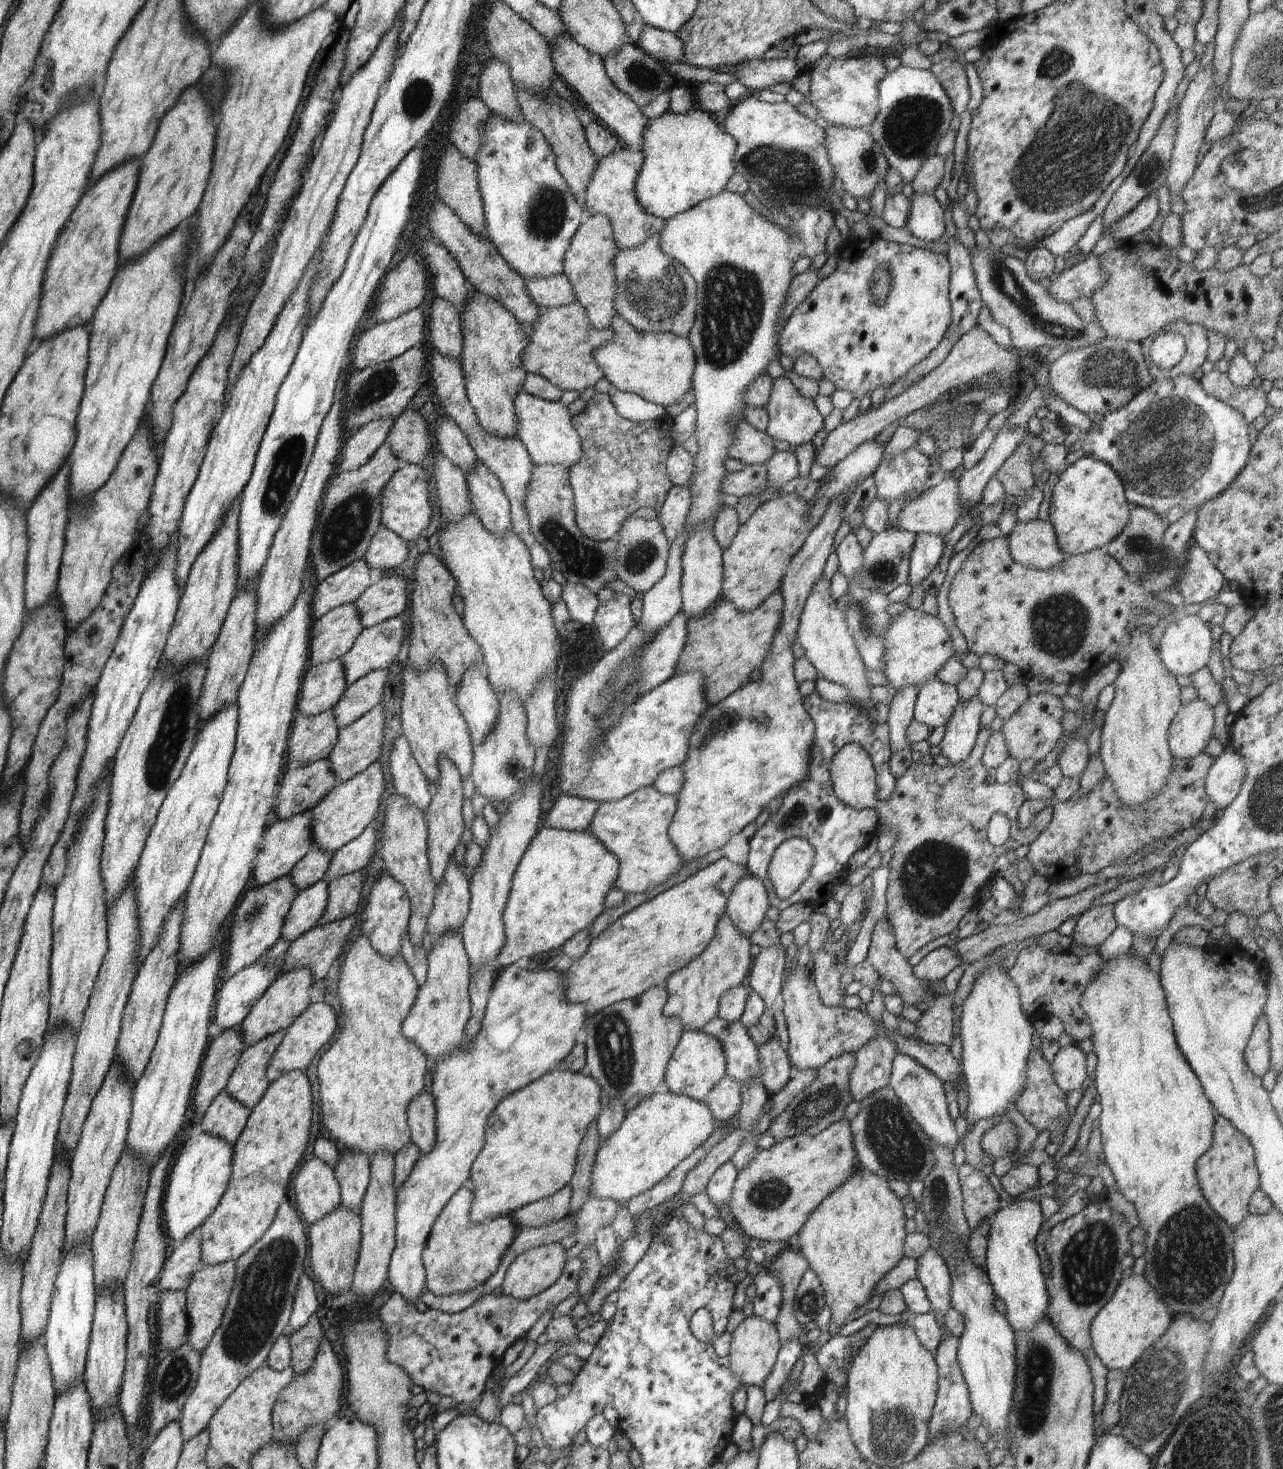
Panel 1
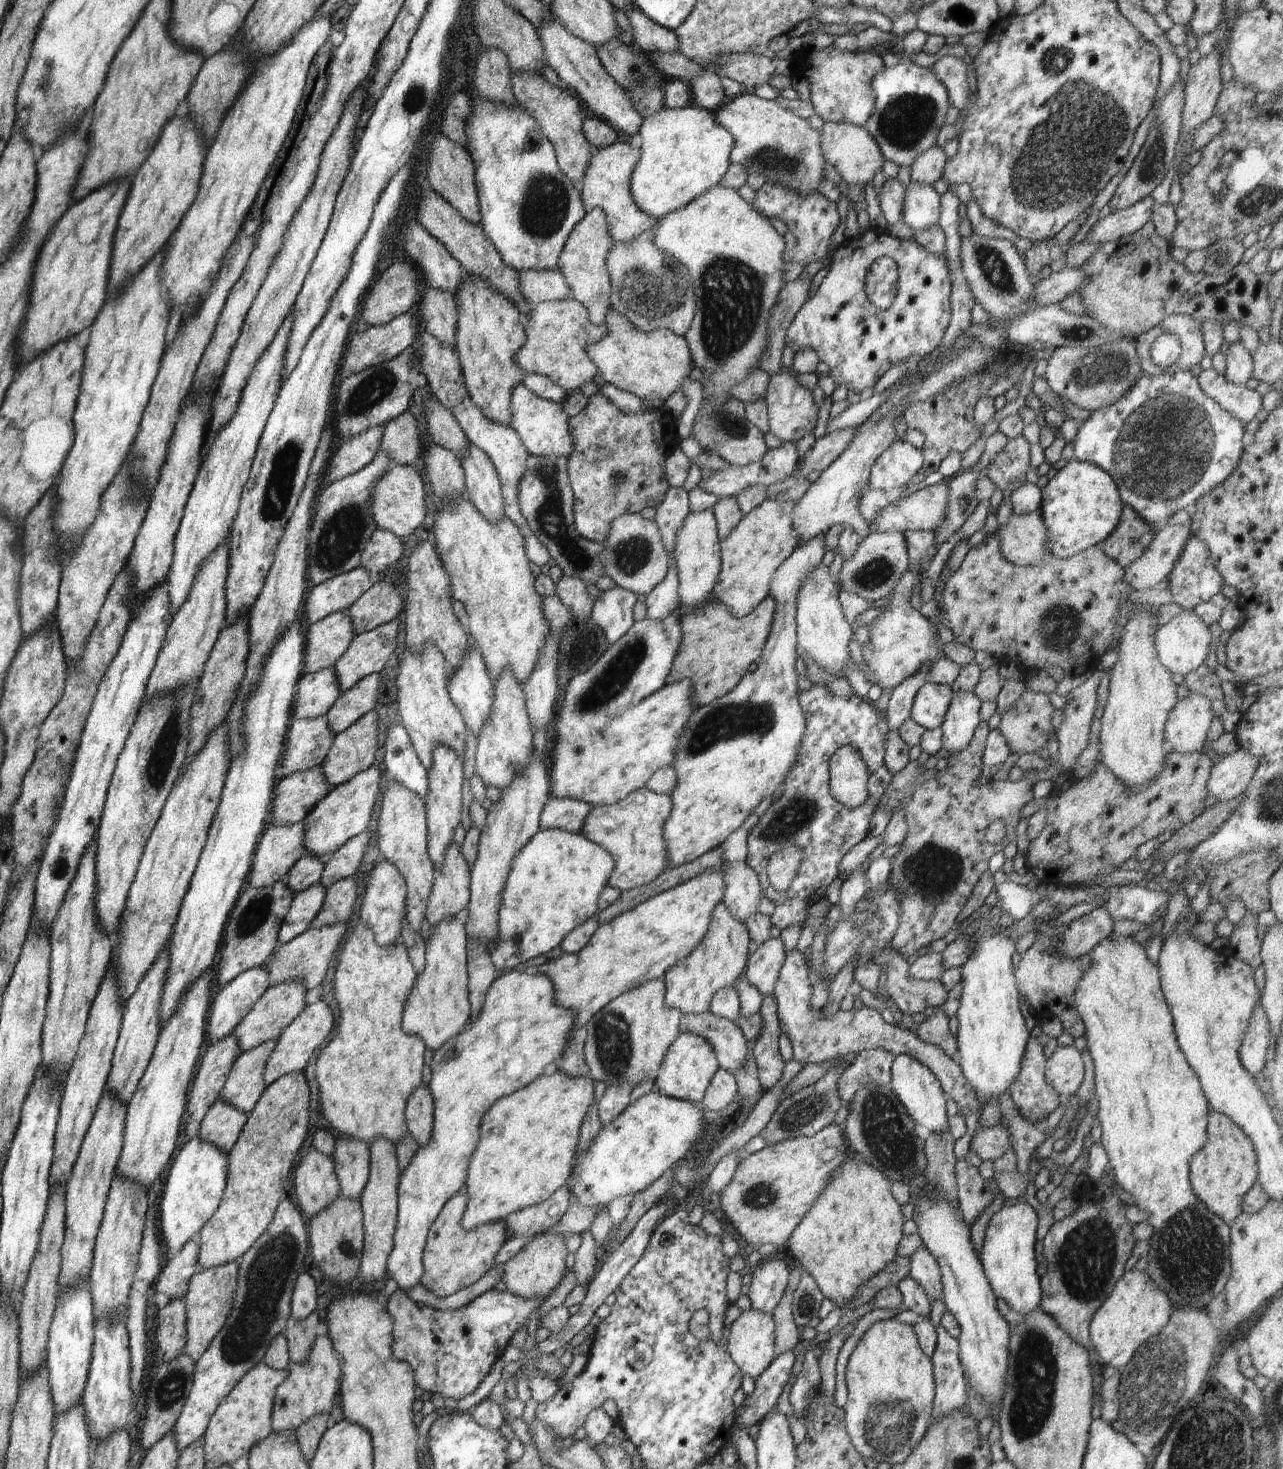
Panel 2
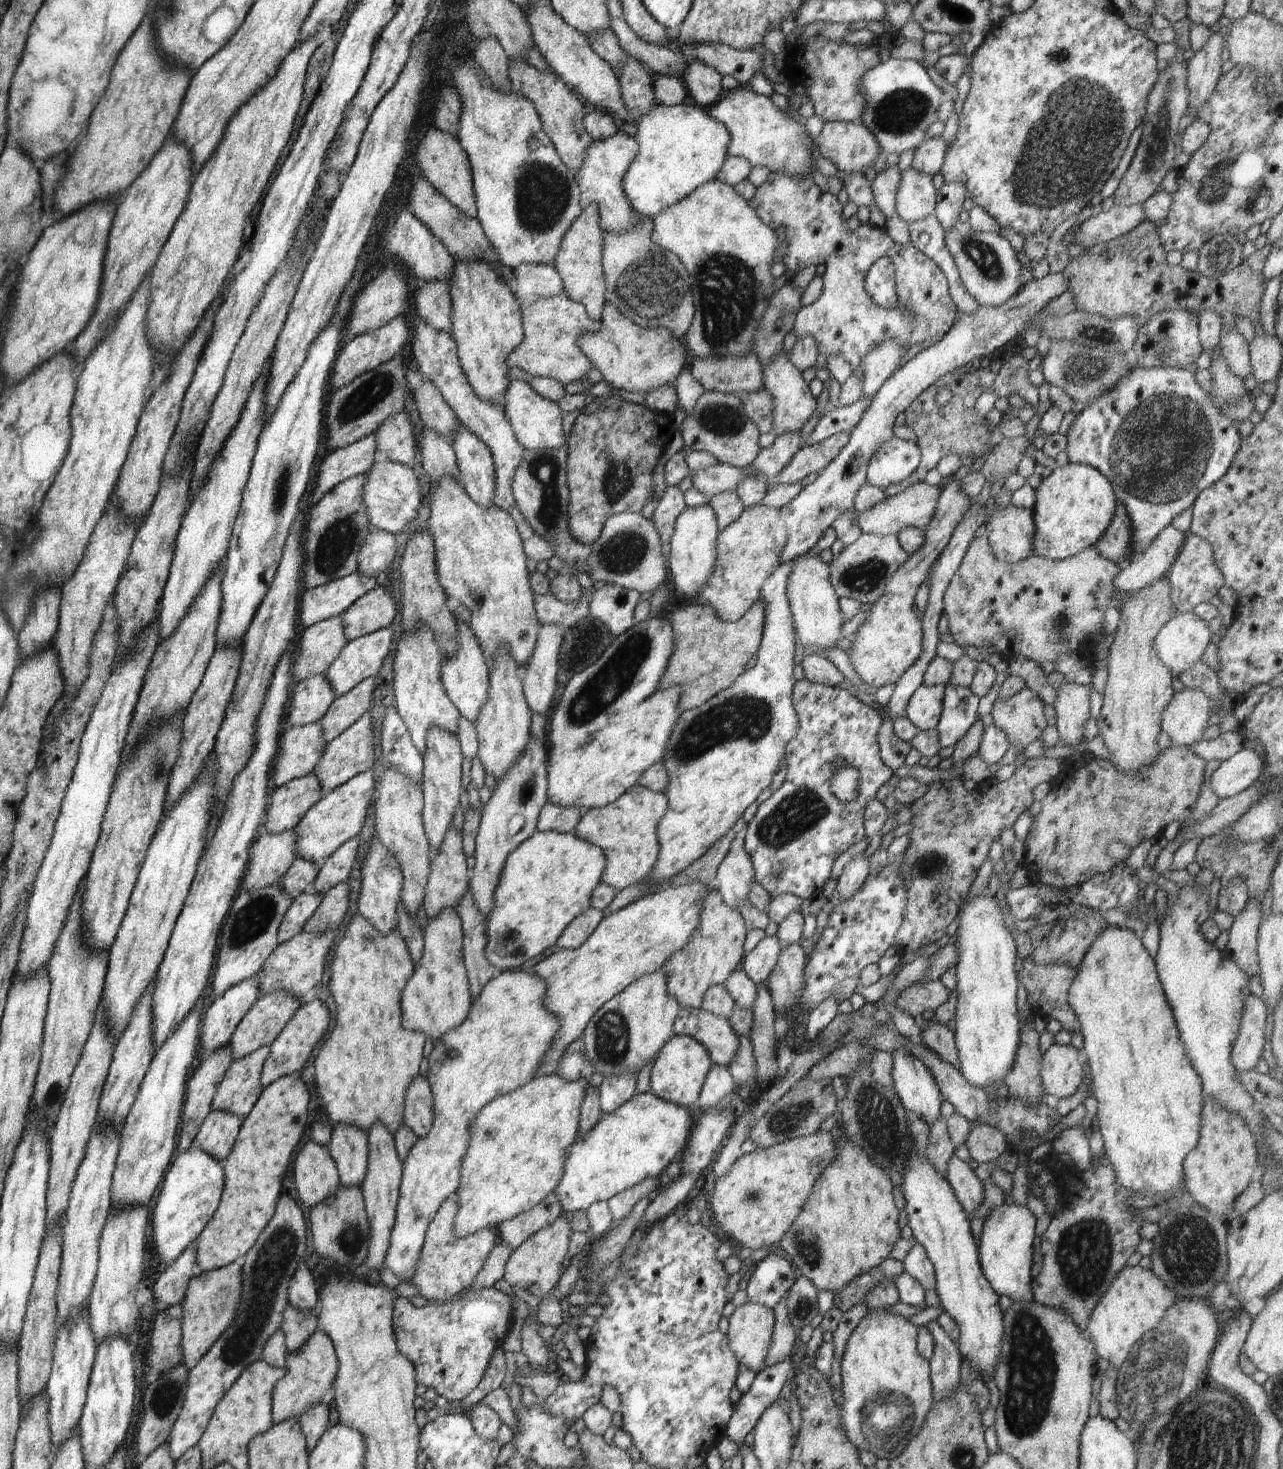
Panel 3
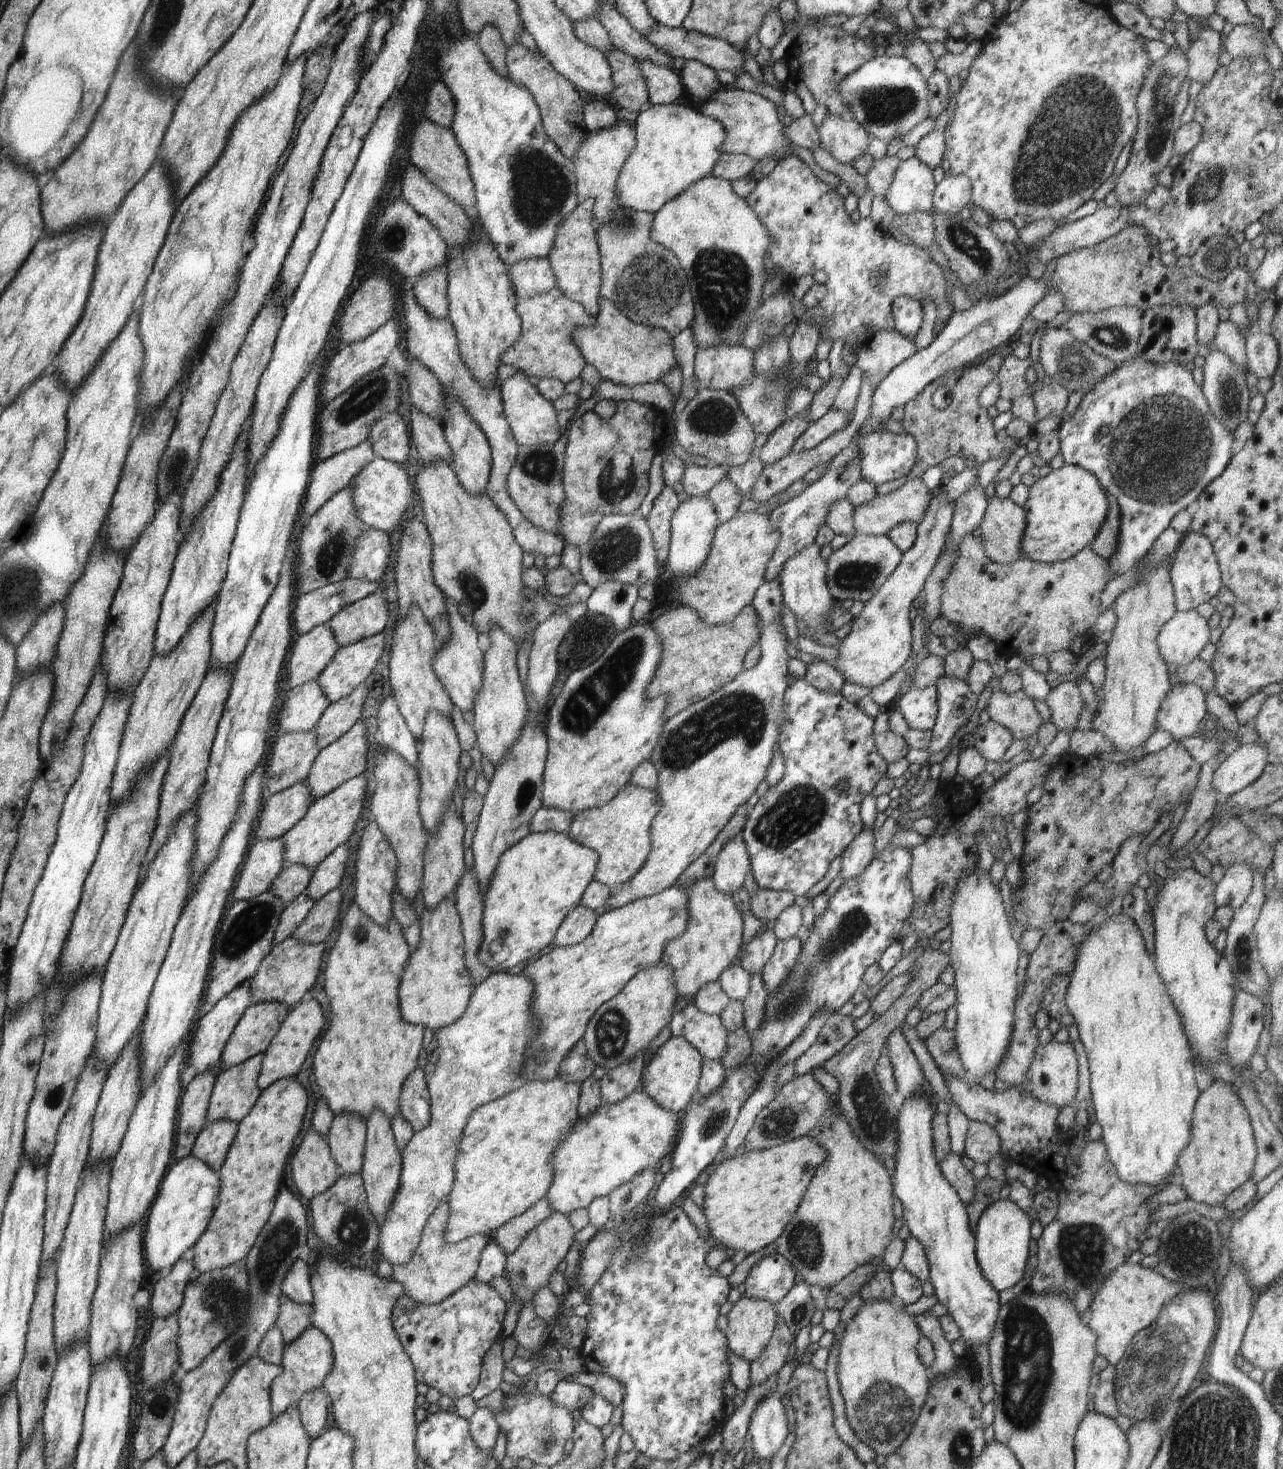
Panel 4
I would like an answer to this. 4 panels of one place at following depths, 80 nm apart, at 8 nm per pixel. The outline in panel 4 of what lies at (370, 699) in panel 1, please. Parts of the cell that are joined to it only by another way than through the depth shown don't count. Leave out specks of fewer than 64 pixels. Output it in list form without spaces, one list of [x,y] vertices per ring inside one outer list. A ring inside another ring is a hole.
[[[359,684],[347,697],[330,703],[320,717],[314,730],[316,746],[322,750],[346,734],[354,724],[361,720],[368,687]]]

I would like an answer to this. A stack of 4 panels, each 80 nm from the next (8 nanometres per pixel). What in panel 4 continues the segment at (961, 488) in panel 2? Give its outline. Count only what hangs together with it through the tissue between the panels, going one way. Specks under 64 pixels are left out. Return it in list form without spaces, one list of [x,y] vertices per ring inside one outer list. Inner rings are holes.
[[[945,494],[932,498],[923,519],[917,524],[916,540],[903,552],[896,570],[864,603],[860,615],[853,619],[850,632],[838,646],[833,664],[845,682],[873,689],[898,672],[907,661],[912,650],[910,606],[916,597],[922,595],[924,583],[944,550],[953,514],[953,502],[946,501]]]

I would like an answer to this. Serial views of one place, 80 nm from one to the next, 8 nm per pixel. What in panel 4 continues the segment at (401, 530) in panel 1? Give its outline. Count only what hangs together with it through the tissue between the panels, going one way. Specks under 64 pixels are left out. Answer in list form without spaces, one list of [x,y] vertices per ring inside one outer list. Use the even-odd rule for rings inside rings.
[[[382,457],[372,459],[351,480],[352,502],[356,516],[373,529],[392,534],[399,529],[406,508],[412,502],[412,484],[408,473],[398,463],[384,460]]]

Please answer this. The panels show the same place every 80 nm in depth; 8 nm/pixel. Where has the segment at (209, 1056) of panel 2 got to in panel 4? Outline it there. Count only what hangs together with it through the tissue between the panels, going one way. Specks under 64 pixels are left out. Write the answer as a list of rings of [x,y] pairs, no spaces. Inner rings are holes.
[[[221,1061],[207,1073],[198,1075],[188,1084],[180,1099],[180,1115],[175,1128],[174,1160],[190,1156],[196,1137],[207,1124],[208,1103],[218,1072],[222,1071]]]

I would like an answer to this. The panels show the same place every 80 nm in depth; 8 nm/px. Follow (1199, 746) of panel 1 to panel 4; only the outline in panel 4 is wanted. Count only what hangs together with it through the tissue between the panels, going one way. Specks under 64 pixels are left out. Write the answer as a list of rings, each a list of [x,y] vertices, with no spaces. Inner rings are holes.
[[[1196,684],[1174,685],[1160,703],[1158,728],[1170,732],[1177,741],[1192,737],[1208,712],[1205,702],[1205,692]]]

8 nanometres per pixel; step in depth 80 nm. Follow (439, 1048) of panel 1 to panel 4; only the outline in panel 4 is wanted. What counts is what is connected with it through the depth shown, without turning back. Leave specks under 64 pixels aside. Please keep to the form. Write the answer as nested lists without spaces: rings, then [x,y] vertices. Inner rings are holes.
[[[444,897],[433,909],[425,909],[419,918],[421,935],[418,946],[409,954],[401,972],[398,989],[402,1018],[409,1023],[422,1025],[433,1030],[451,1025],[463,1016],[467,1009],[474,986],[465,959],[464,939],[461,920],[453,897]]]

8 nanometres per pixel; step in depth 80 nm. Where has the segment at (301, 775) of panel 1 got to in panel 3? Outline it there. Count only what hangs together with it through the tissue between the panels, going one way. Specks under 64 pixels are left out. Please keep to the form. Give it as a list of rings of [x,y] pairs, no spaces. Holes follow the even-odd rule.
[[[314,772],[270,790],[265,832],[279,835],[292,831],[323,795]]]

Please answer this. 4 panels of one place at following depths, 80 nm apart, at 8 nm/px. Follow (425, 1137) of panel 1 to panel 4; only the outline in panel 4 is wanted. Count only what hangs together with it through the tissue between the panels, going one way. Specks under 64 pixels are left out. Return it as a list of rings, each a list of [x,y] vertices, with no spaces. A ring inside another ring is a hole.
[[[416,1067],[401,1084],[399,1112],[415,1131],[422,1130],[429,1121],[429,1090],[423,1068]]]

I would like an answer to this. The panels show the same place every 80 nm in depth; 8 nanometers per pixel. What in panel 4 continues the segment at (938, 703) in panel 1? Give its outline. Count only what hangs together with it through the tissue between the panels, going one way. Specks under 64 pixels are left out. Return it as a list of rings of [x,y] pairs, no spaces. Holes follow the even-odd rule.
[[[934,685],[924,688],[912,686],[908,692],[905,692],[900,698],[895,700],[893,707],[902,713],[910,729],[932,730],[936,722],[938,710],[937,694],[938,689]]]

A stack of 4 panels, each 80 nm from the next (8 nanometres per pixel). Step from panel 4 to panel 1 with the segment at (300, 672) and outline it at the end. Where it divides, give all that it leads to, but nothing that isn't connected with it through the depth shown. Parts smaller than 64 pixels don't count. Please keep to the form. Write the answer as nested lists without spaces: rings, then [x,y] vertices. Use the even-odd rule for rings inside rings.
[[[347,604],[313,619],[309,666],[342,658],[364,630],[359,616],[358,609],[353,604]]]

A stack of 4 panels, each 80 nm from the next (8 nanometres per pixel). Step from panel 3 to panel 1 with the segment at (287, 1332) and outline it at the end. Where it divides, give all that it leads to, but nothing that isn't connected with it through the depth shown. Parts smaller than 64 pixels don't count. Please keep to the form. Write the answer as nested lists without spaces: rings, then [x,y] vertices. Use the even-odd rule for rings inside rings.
[[[314,1313],[310,1320],[298,1330],[292,1331],[288,1336],[291,1348],[291,1367],[294,1372],[304,1373],[314,1362],[324,1331]]]

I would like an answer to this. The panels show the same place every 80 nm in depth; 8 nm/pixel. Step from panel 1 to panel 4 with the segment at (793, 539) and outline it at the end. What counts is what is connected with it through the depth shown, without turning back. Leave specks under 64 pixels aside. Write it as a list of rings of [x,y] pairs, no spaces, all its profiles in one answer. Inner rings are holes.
[[[756,510],[736,513],[715,528],[704,564],[693,575],[681,581],[674,580],[676,600],[682,607],[696,611],[709,627],[732,622],[745,606],[751,604],[755,592],[765,581],[764,573],[778,541],[779,531],[770,524],[769,514],[758,514]]]

